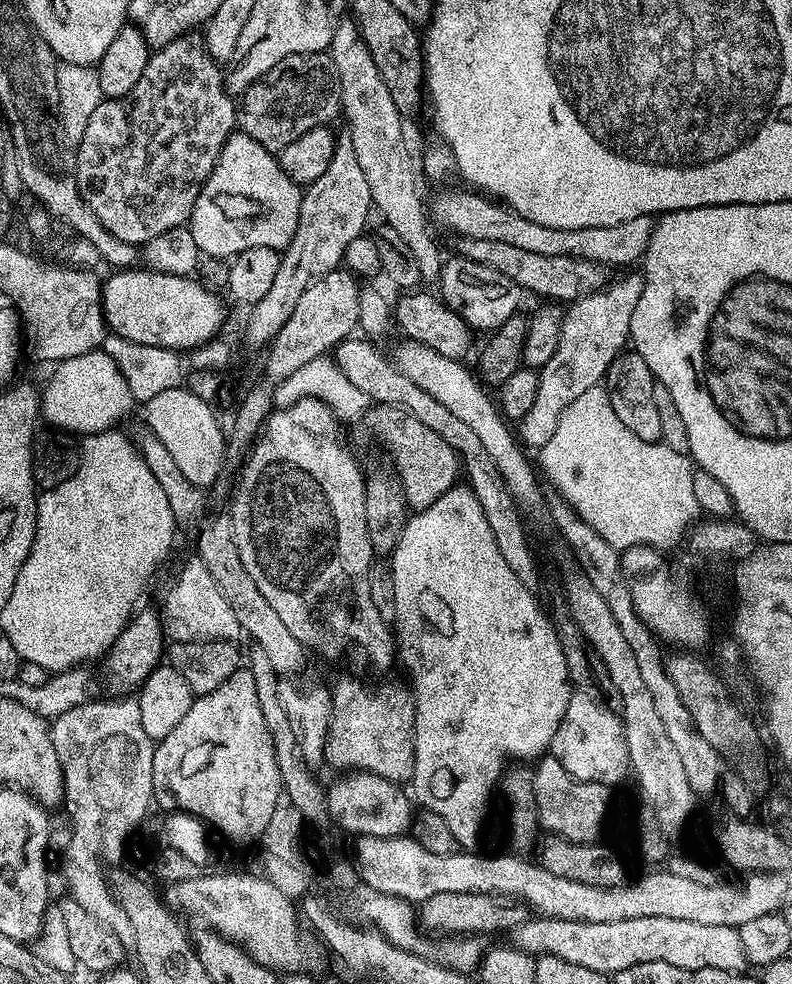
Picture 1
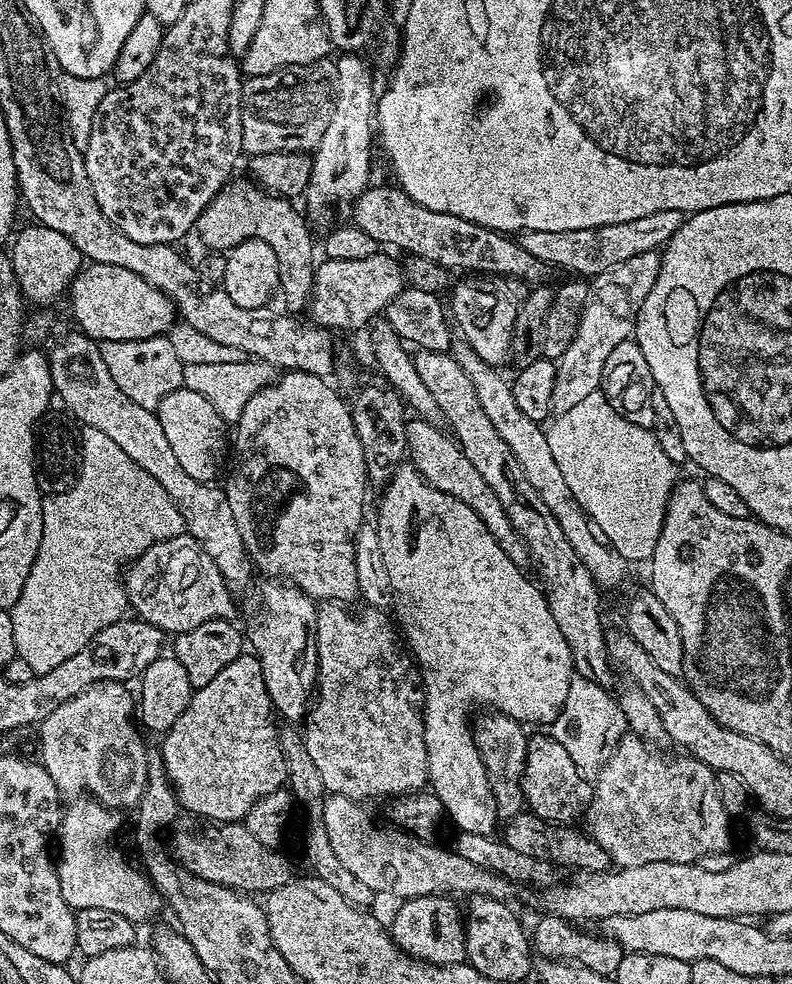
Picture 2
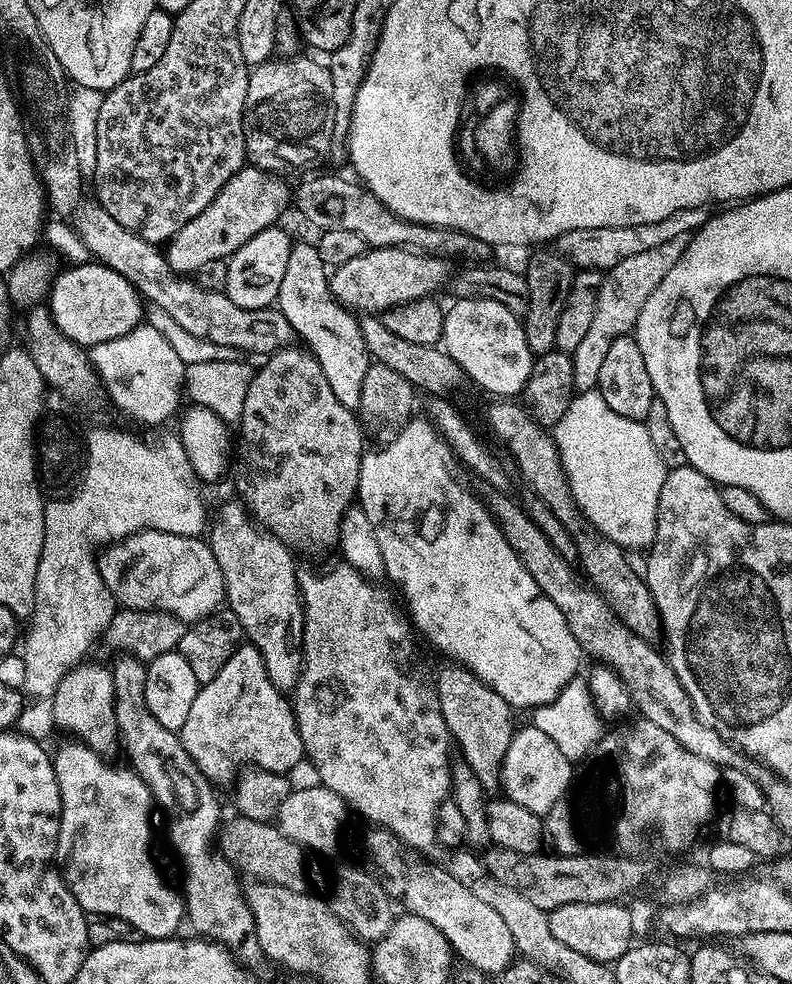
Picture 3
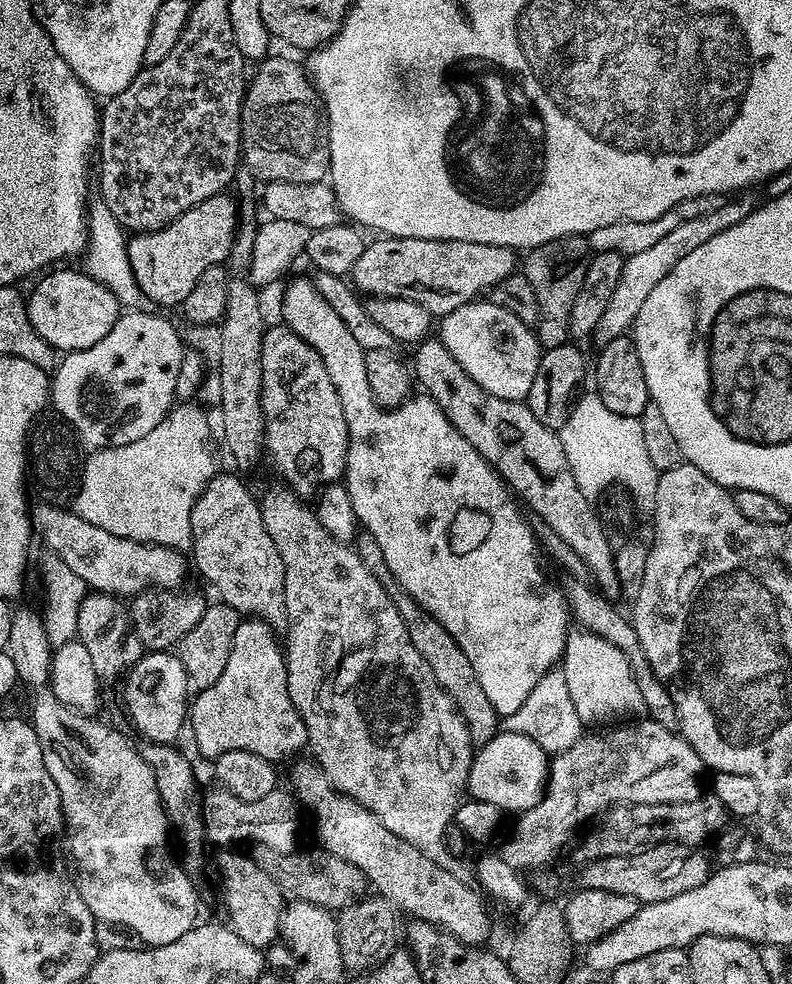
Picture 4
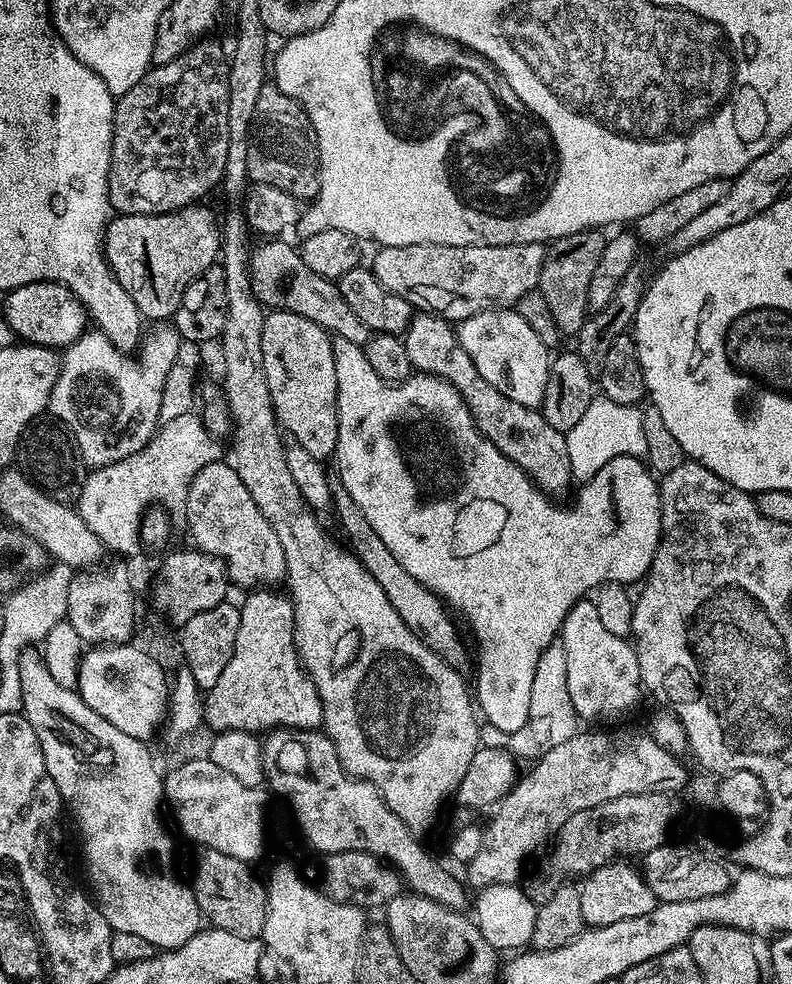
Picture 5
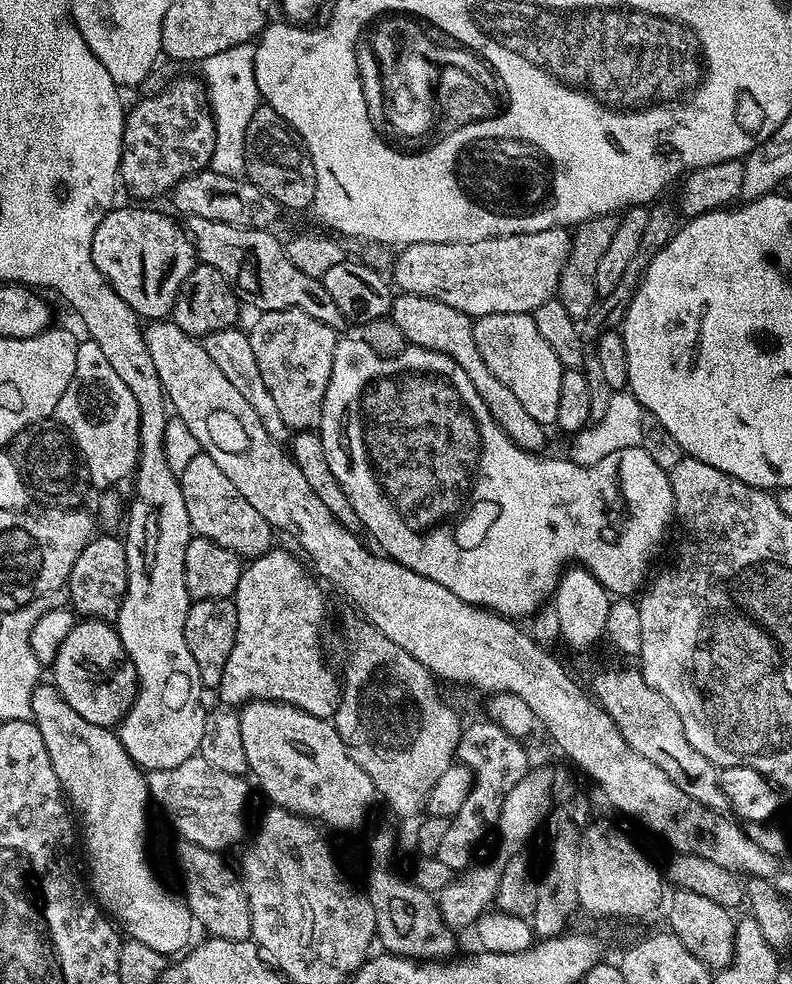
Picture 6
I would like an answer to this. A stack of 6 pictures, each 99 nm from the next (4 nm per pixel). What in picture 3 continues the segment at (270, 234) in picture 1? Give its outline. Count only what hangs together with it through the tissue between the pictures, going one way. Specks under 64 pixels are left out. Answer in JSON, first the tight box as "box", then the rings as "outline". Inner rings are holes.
{"box":[276,243,370,409],"outline":[[[293,243],[276,304],[286,322],[290,322],[293,333],[299,339],[300,336],[304,339],[303,347],[316,357],[318,366],[322,366],[322,374],[326,374],[326,382],[330,382],[330,390],[334,390],[338,402],[347,408],[359,409],[359,392],[370,357],[362,338],[359,319],[341,306],[330,291],[330,272],[319,257],[315,243]]]}

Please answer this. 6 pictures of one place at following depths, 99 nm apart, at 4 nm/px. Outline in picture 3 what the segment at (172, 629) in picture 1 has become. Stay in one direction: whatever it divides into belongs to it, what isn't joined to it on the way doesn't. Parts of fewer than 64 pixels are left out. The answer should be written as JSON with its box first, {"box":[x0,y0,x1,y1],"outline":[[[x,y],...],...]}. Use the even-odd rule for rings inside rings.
{"box":[96,530,225,625],"outline":[[[162,530],[135,532],[125,540],[107,545],[99,553],[96,568],[100,571],[102,582],[106,582],[106,590],[110,590],[120,608],[153,608],[159,612],[174,614],[184,621],[185,625],[189,625],[206,618],[225,603],[224,579],[222,570],[218,570],[218,558],[214,558],[207,539],[200,536],[166,534]]]}

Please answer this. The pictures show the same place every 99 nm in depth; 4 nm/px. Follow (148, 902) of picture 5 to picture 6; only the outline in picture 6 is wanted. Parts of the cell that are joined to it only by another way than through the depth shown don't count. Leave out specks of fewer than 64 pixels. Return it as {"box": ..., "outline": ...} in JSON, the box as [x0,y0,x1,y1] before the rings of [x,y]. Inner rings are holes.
{"box":[31,682,194,958],"outline":[[[40,682],[33,690],[31,721],[38,726],[42,742],[46,742],[46,754],[50,754],[50,766],[54,766],[54,774],[58,774],[58,782],[67,803],[71,807],[73,804],[77,814],[80,815],[80,824],[84,827],[84,848],[92,855],[88,860],[88,868],[92,871],[90,892],[95,903],[131,939],[146,942],[150,950],[158,950],[166,958],[183,953],[189,947],[188,939],[192,936],[194,921],[185,901],[175,892],[176,897],[156,877],[155,870],[148,865],[148,852],[144,849],[144,839],[148,836],[150,797],[145,773],[137,768],[130,754],[126,754],[113,729],[94,726],[94,722],[86,722],[86,718],[74,714],[74,710],[70,710],[70,706],[60,696],[56,685],[51,682]]]}

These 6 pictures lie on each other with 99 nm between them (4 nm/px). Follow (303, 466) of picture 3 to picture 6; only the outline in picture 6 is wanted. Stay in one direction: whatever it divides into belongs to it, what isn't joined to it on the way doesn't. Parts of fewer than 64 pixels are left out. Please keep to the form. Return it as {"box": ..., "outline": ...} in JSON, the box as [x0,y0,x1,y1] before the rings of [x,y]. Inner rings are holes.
{"box":[247,308,337,430],"outline":[[[293,308],[262,312],[255,318],[257,320],[253,322],[252,328],[247,329],[250,350],[254,350],[254,358],[258,358],[262,382],[266,382],[266,390],[270,390],[282,418],[292,430],[319,429],[326,386],[330,386],[330,370],[334,370],[337,329],[326,326],[326,322],[318,322],[318,318],[310,318],[310,314],[302,314],[302,310]]]}

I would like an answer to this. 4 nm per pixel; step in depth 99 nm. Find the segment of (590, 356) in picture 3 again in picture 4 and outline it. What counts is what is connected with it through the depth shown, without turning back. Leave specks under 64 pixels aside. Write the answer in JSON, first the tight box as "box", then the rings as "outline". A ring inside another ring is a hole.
{"box":[594,194,754,346],"outline":[[[748,194],[741,195],[739,198],[725,199],[722,210],[714,210],[710,214],[690,218],[690,222],[682,222],[682,226],[670,230],[670,234],[666,234],[666,238],[662,238],[654,246],[649,246],[647,250],[627,257],[622,266],[622,278],[618,278],[618,286],[614,290],[614,295],[606,305],[606,311],[602,313],[602,322],[598,322],[596,327],[594,340],[597,340],[597,345],[603,346],[614,338],[625,335],[636,323],[638,310],[642,310],[650,290],[654,290],[654,286],[658,286],[658,282],[662,282],[662,278],[666,278],[666,274],[670,274],[670,270],[674,270],[674,266],[678,266],[678,262],[682,262],[686,254],[698,250],[702,242],[710,242],[714,234],[722,230],[730,230],[730,226],[738,226],[742,218],[752,213],[753,207],[754,201],[748,197]],[[740,198],[741,200],[736,200]]]}

